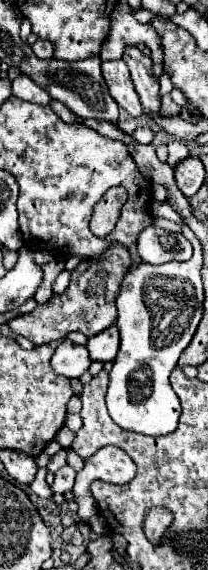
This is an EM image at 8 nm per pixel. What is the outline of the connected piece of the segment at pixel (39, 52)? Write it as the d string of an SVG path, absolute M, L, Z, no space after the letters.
M37 40L31 48L33 48L35 56L41 58L41 60L51 60L53 58L53 44L47 42L47 40Z

